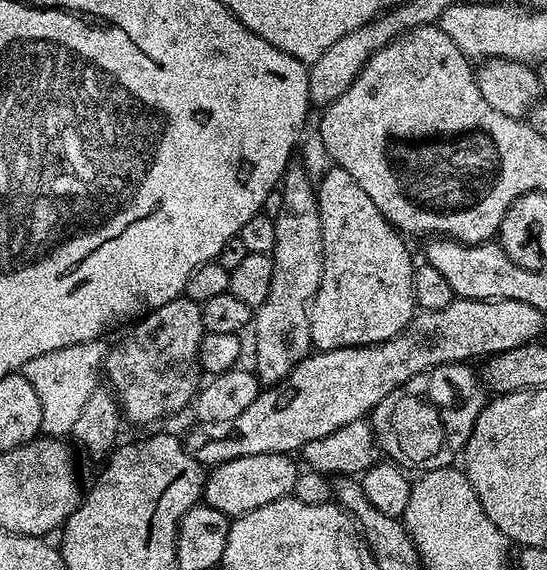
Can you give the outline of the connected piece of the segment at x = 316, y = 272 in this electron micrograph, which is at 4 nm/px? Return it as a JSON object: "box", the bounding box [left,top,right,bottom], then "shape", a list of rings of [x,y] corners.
{"box":[252,162,324,386],"shape":[[[294,162],[286,169],[280,181],[280,193],[282,197],[278,200],[278,212],[274,216],[274,225],[276,226],[276,246],[270,256],[272,262],[272,286],[268,289],[268,298],[264,298],[264,302],[253,313],[252,316],[252,333],[254,332],[254,364],[253,371],[256,373],[259,385],[273,386],[282,383],[288,378],[288,374],[292,374],[292,370],[299,364],[305,356],[310,355],[312,345],[310,342],[310,304],[314,300],[316,290],[320,286],[320,278],[324,270],[324,238],[322,237],[322,227],[320,226],[320,210],[318,209],[318,193],[315,185],[312,183],[312,177],[306,172],[301,163]]]}

